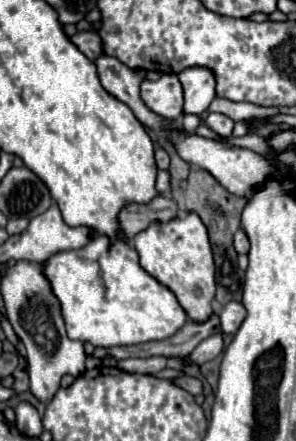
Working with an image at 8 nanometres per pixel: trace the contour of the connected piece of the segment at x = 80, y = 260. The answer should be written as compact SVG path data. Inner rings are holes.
M94 236L90 244L80 250L66 250L50 256L42 266L42 272L60 302L62 318L72 340L90 342L102 348L132 346L150 340L164 340L172 336L178 328L182 328L186 322L186 312L180 308L176 296L138 264L136 250L126 242L110 244L106 236Z

